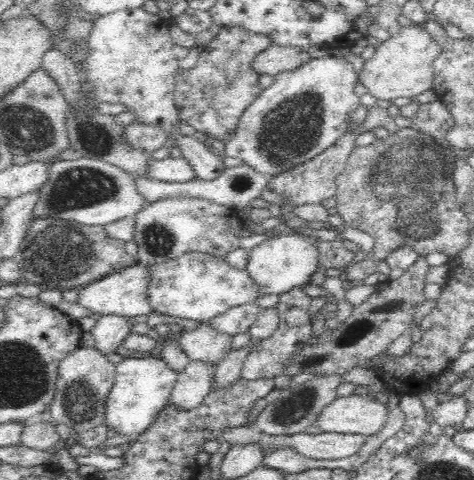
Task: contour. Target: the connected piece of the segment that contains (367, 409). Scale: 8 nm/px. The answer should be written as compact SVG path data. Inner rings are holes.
M353 393L347 397L336 397L331 404L327 404L319 412L315 426L321 433L367 438L381 430L386 418L385 400Z

